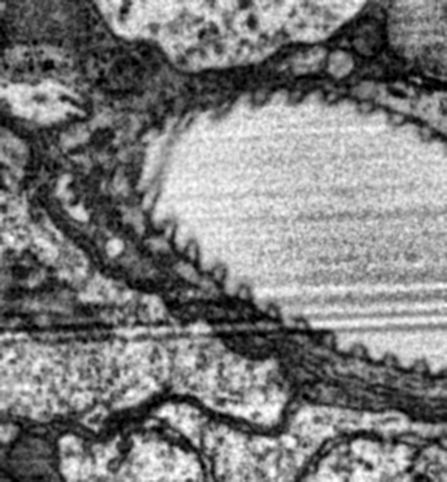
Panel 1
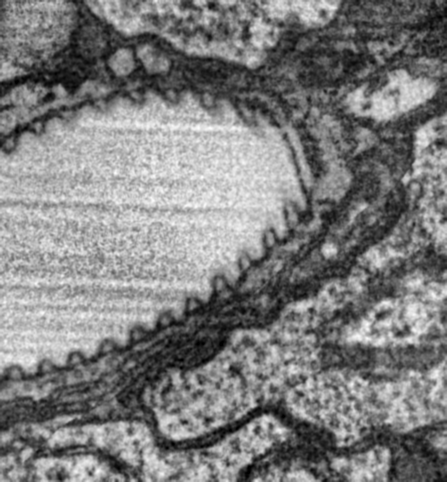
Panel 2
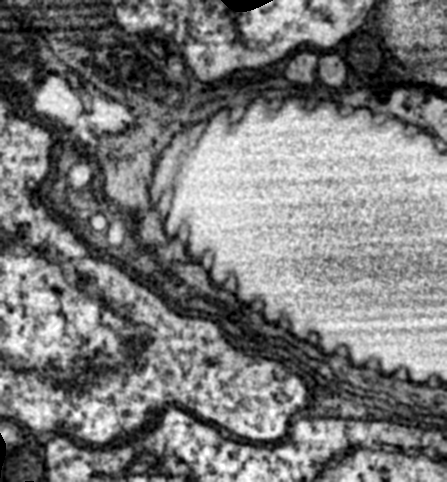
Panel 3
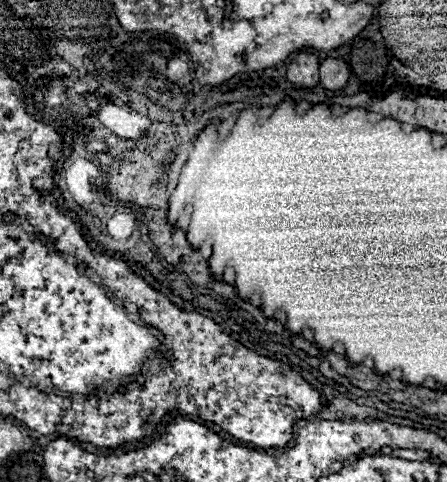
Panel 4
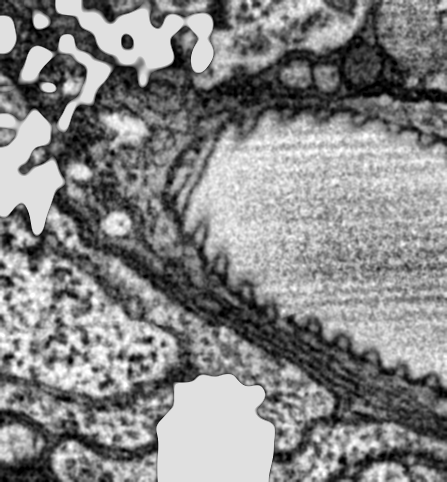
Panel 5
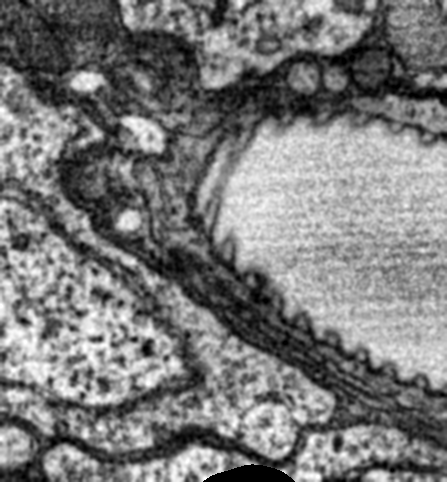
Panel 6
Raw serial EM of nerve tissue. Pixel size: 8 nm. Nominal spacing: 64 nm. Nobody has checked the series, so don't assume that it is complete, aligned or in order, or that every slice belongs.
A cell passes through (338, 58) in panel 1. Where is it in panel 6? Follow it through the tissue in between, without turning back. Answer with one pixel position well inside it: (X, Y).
(335, 80)

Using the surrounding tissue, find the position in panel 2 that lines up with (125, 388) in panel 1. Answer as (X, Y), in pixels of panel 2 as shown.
(322, 398)

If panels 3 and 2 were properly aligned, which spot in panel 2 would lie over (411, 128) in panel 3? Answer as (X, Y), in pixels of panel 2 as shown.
(42, 122)

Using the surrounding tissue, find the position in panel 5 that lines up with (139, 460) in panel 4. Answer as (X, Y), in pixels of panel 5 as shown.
(147, 459)

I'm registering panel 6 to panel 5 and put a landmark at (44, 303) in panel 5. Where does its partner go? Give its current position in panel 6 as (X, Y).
(52, 302)

